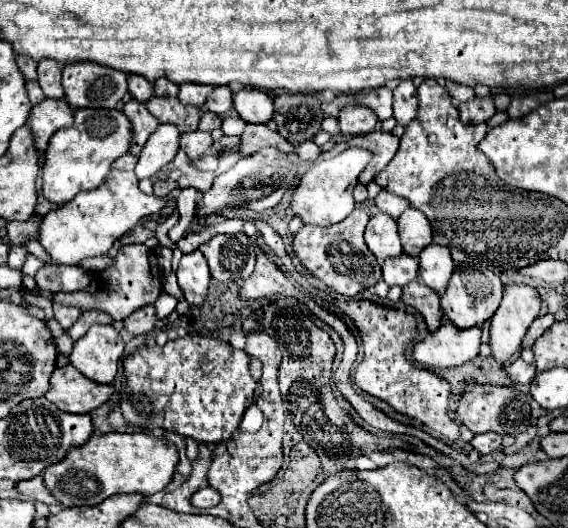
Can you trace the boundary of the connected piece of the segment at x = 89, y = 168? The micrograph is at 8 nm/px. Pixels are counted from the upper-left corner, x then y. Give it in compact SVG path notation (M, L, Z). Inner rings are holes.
M78 109L74 123L56 131L44 153L42 193L48 201L62 205L74 199L80 191L96 189L108 175L112 163L128 153L130 121L118 109Z

